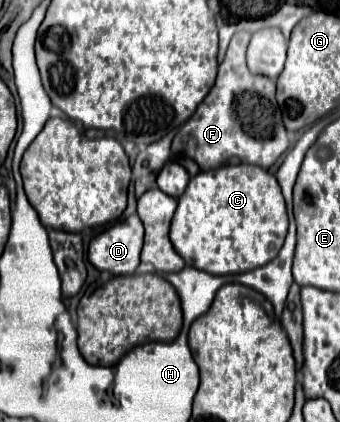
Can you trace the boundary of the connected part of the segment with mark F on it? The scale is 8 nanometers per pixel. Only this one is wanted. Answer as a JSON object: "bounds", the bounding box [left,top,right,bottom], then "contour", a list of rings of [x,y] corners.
{"bounds":[170,32,290,170],"contour":[[[238,32],[232,36],[212,90],[196,108],[192,118],[180,128],[178,136],[170,146],[172,154],[192,158],[200,166],[200,170],[218,168],[230,158],[240,158],[242,162],[270,168],[290,144],[274,98],[276,82],[266,76],[250,74],[246,66],[244,52],[248,40],[248,32]]]}

